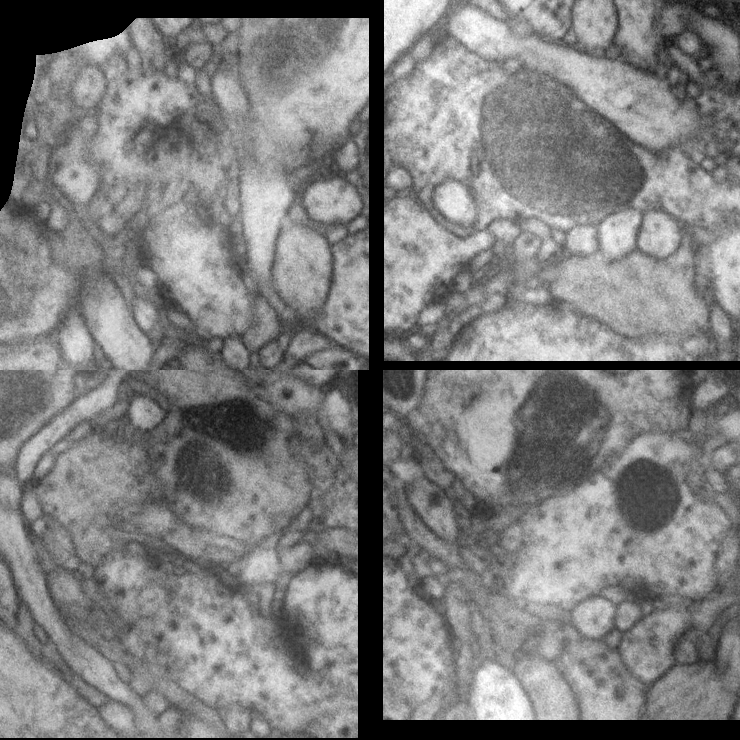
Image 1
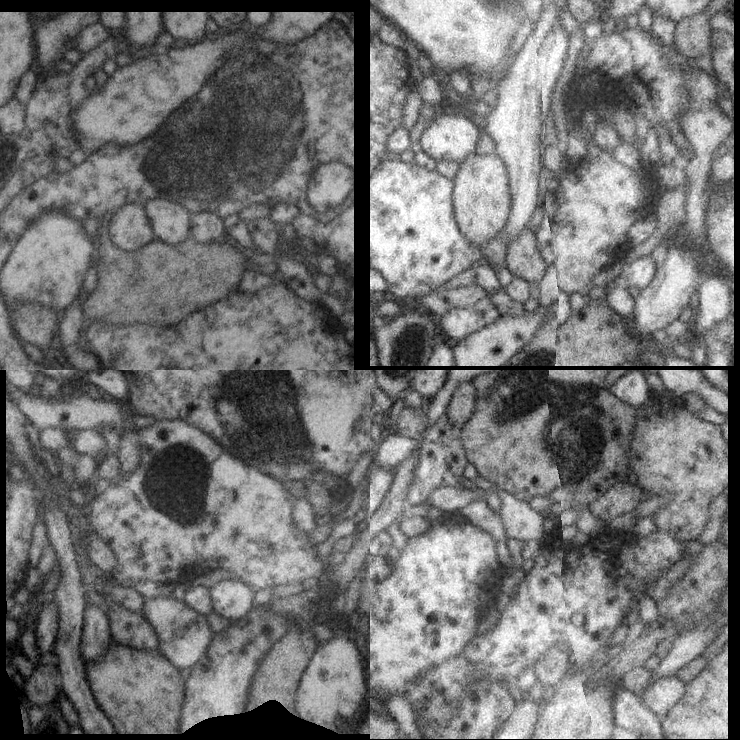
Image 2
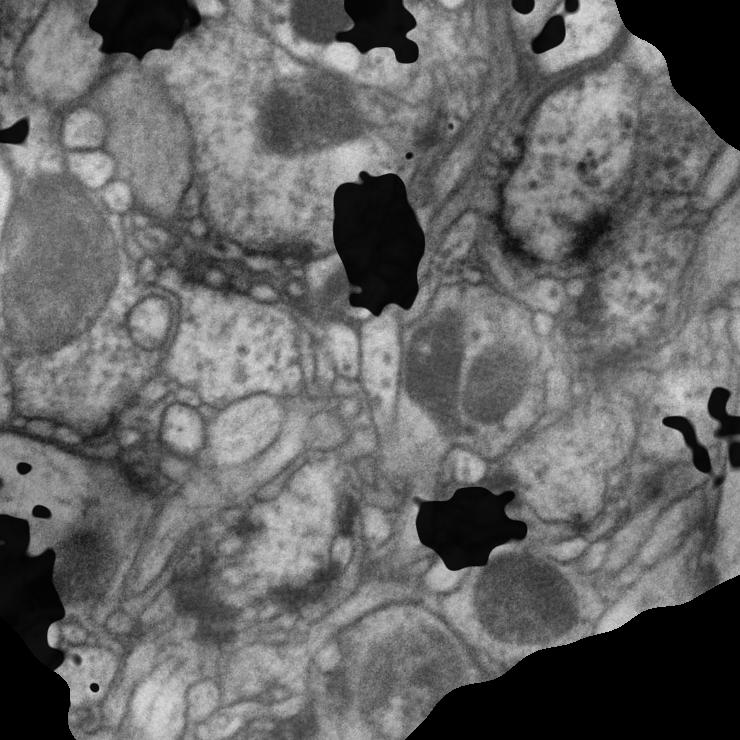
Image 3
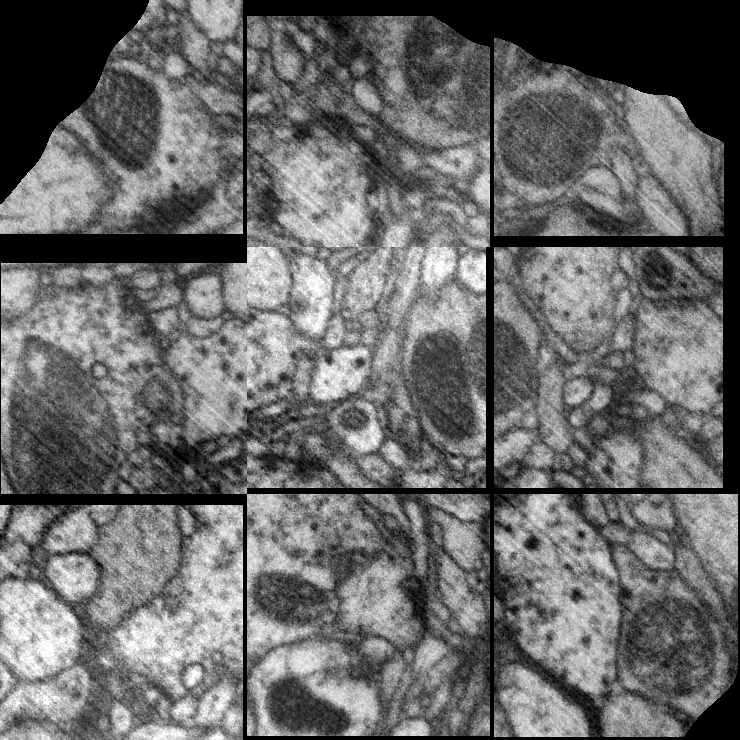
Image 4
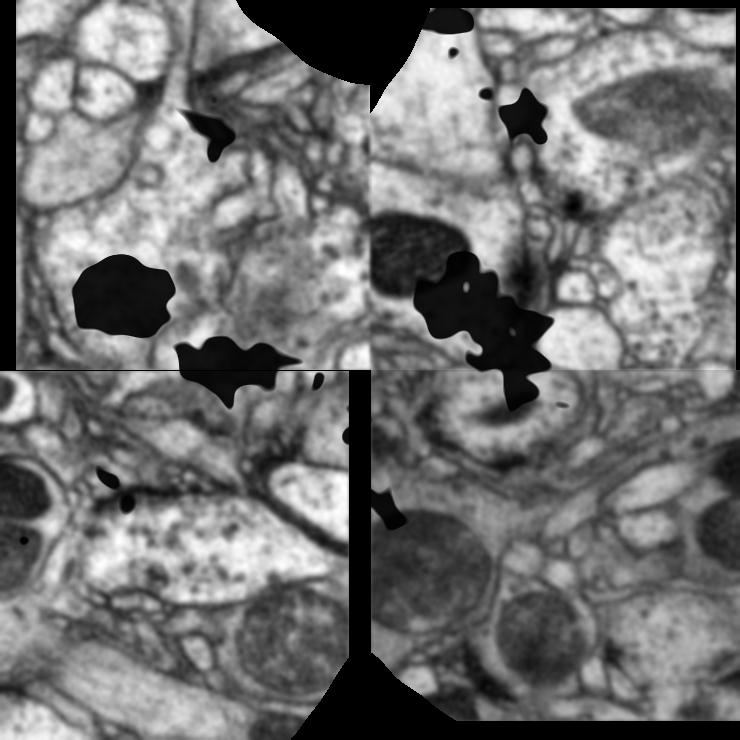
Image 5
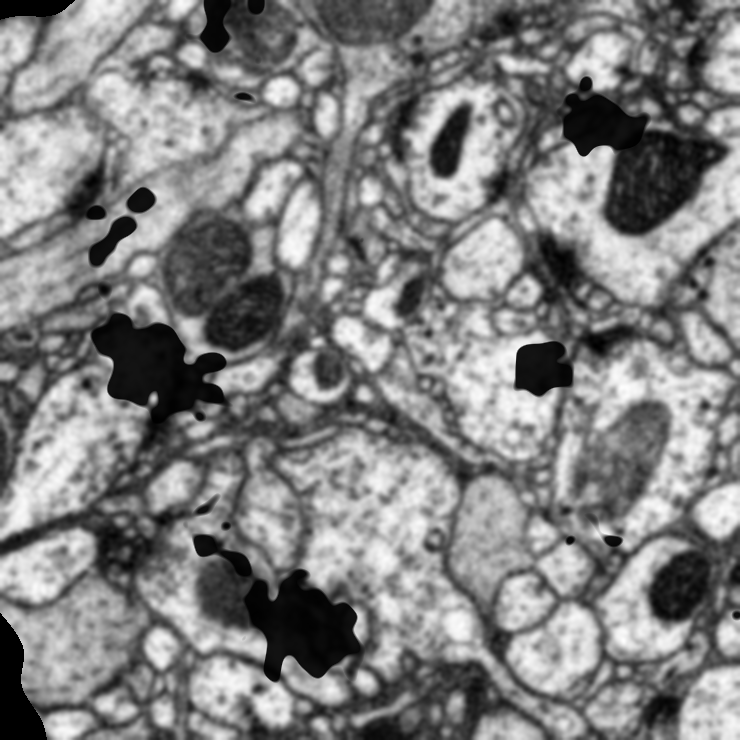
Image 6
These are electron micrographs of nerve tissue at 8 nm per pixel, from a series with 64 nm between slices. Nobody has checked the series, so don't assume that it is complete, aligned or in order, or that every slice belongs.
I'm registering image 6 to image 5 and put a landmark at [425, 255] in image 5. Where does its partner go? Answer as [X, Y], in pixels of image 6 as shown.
[642, 193]

